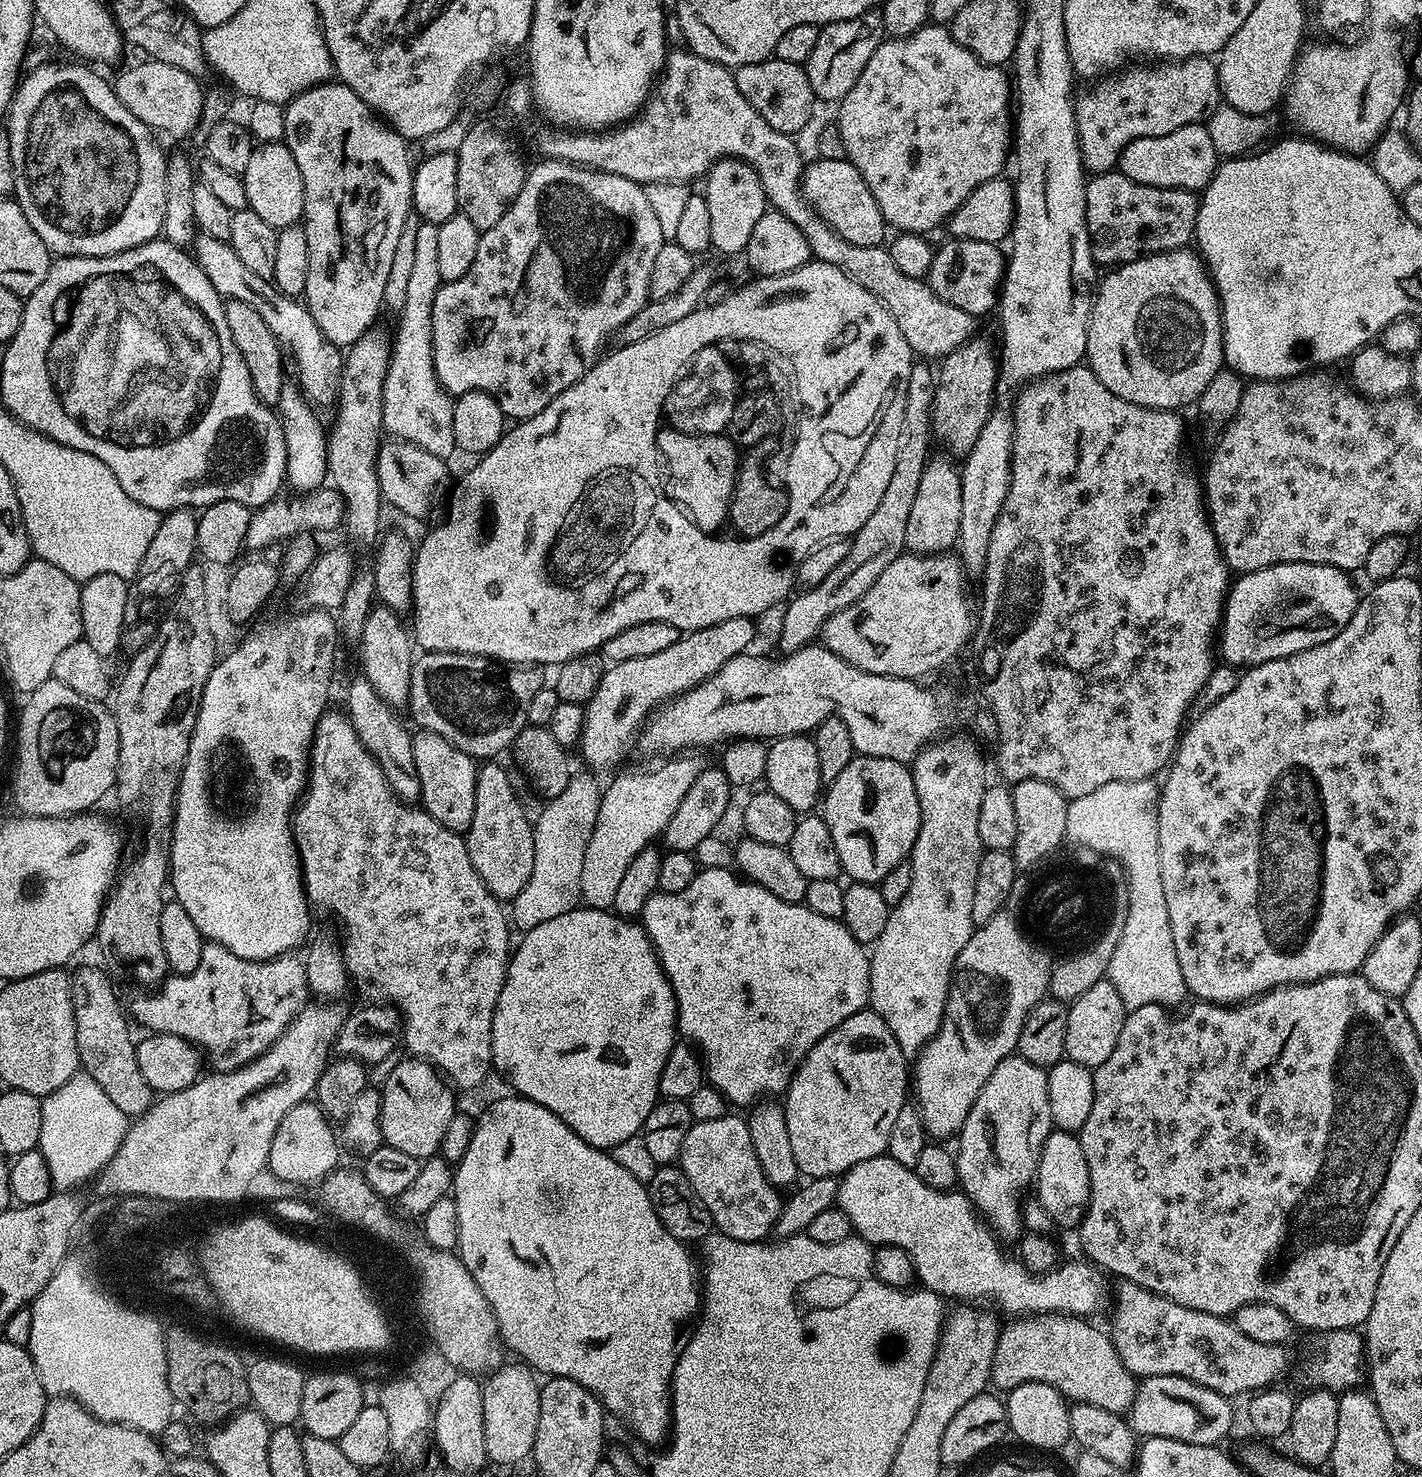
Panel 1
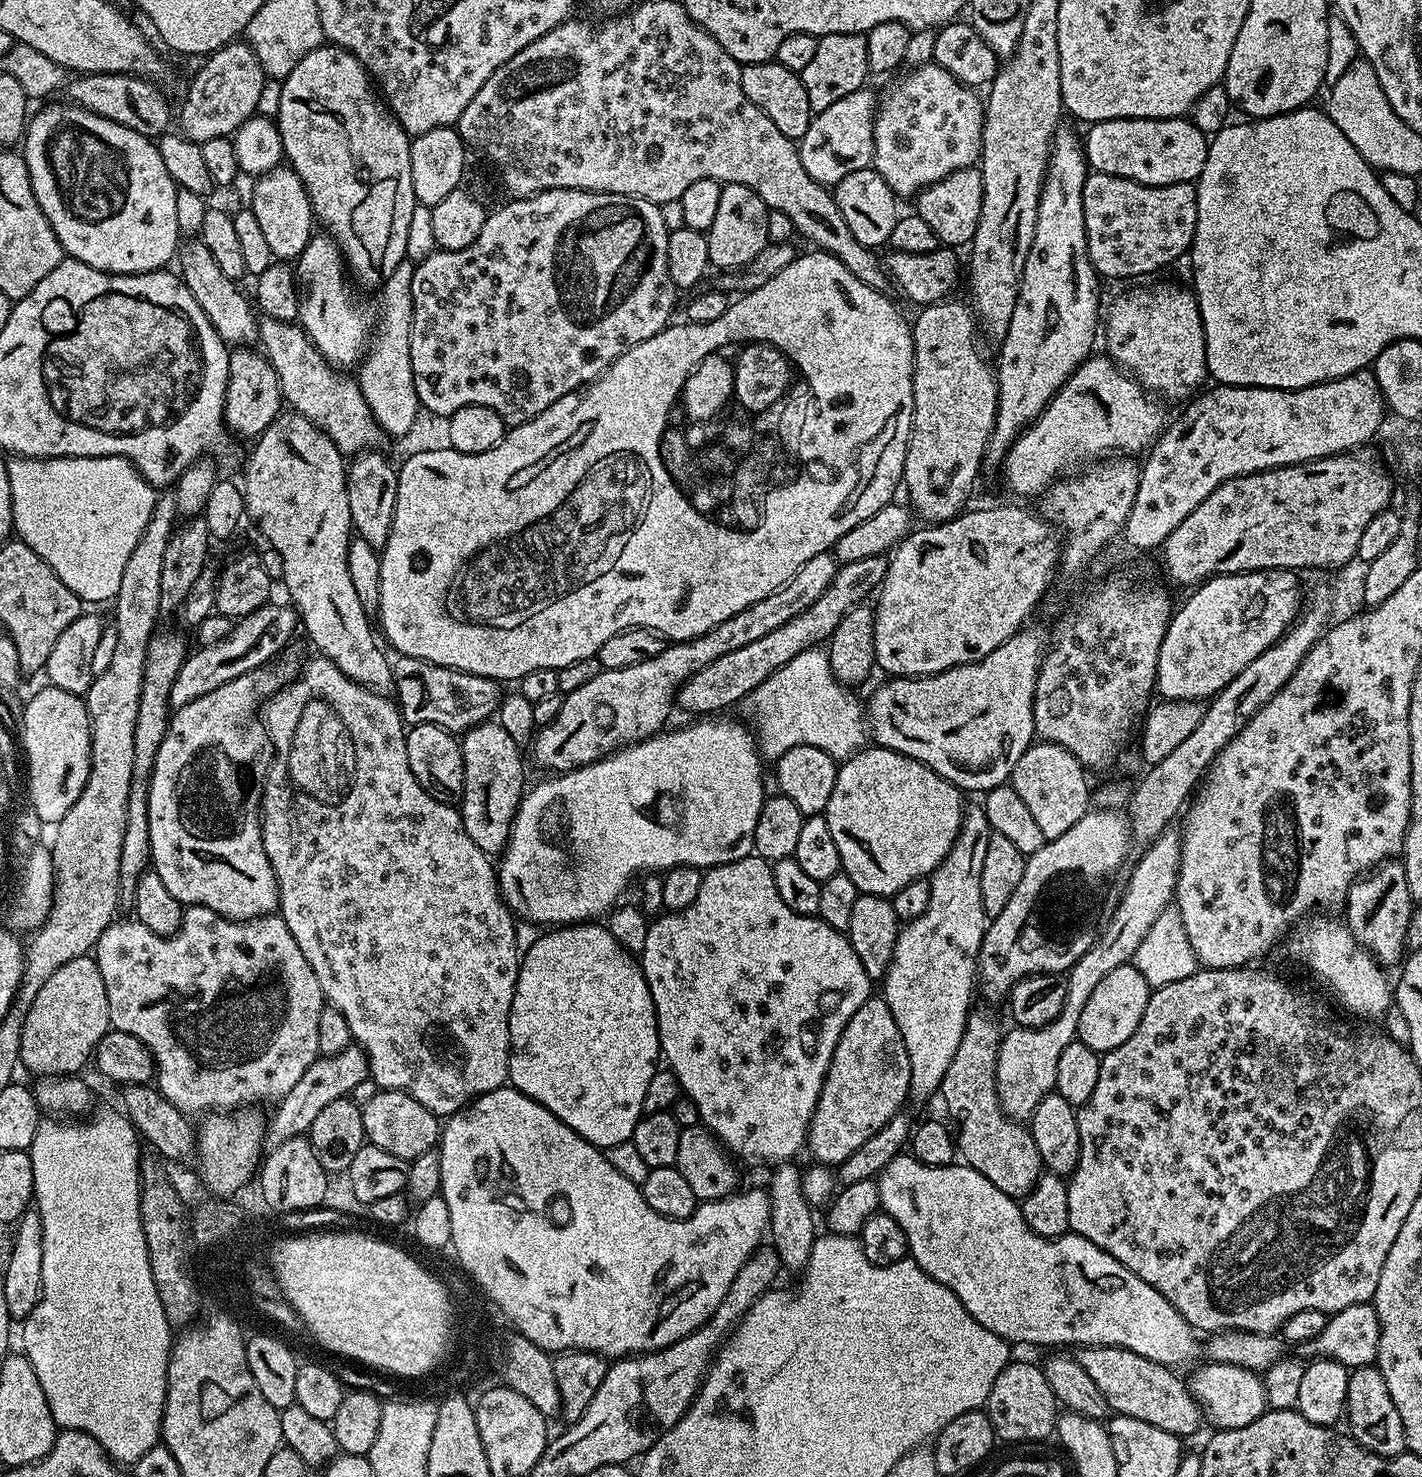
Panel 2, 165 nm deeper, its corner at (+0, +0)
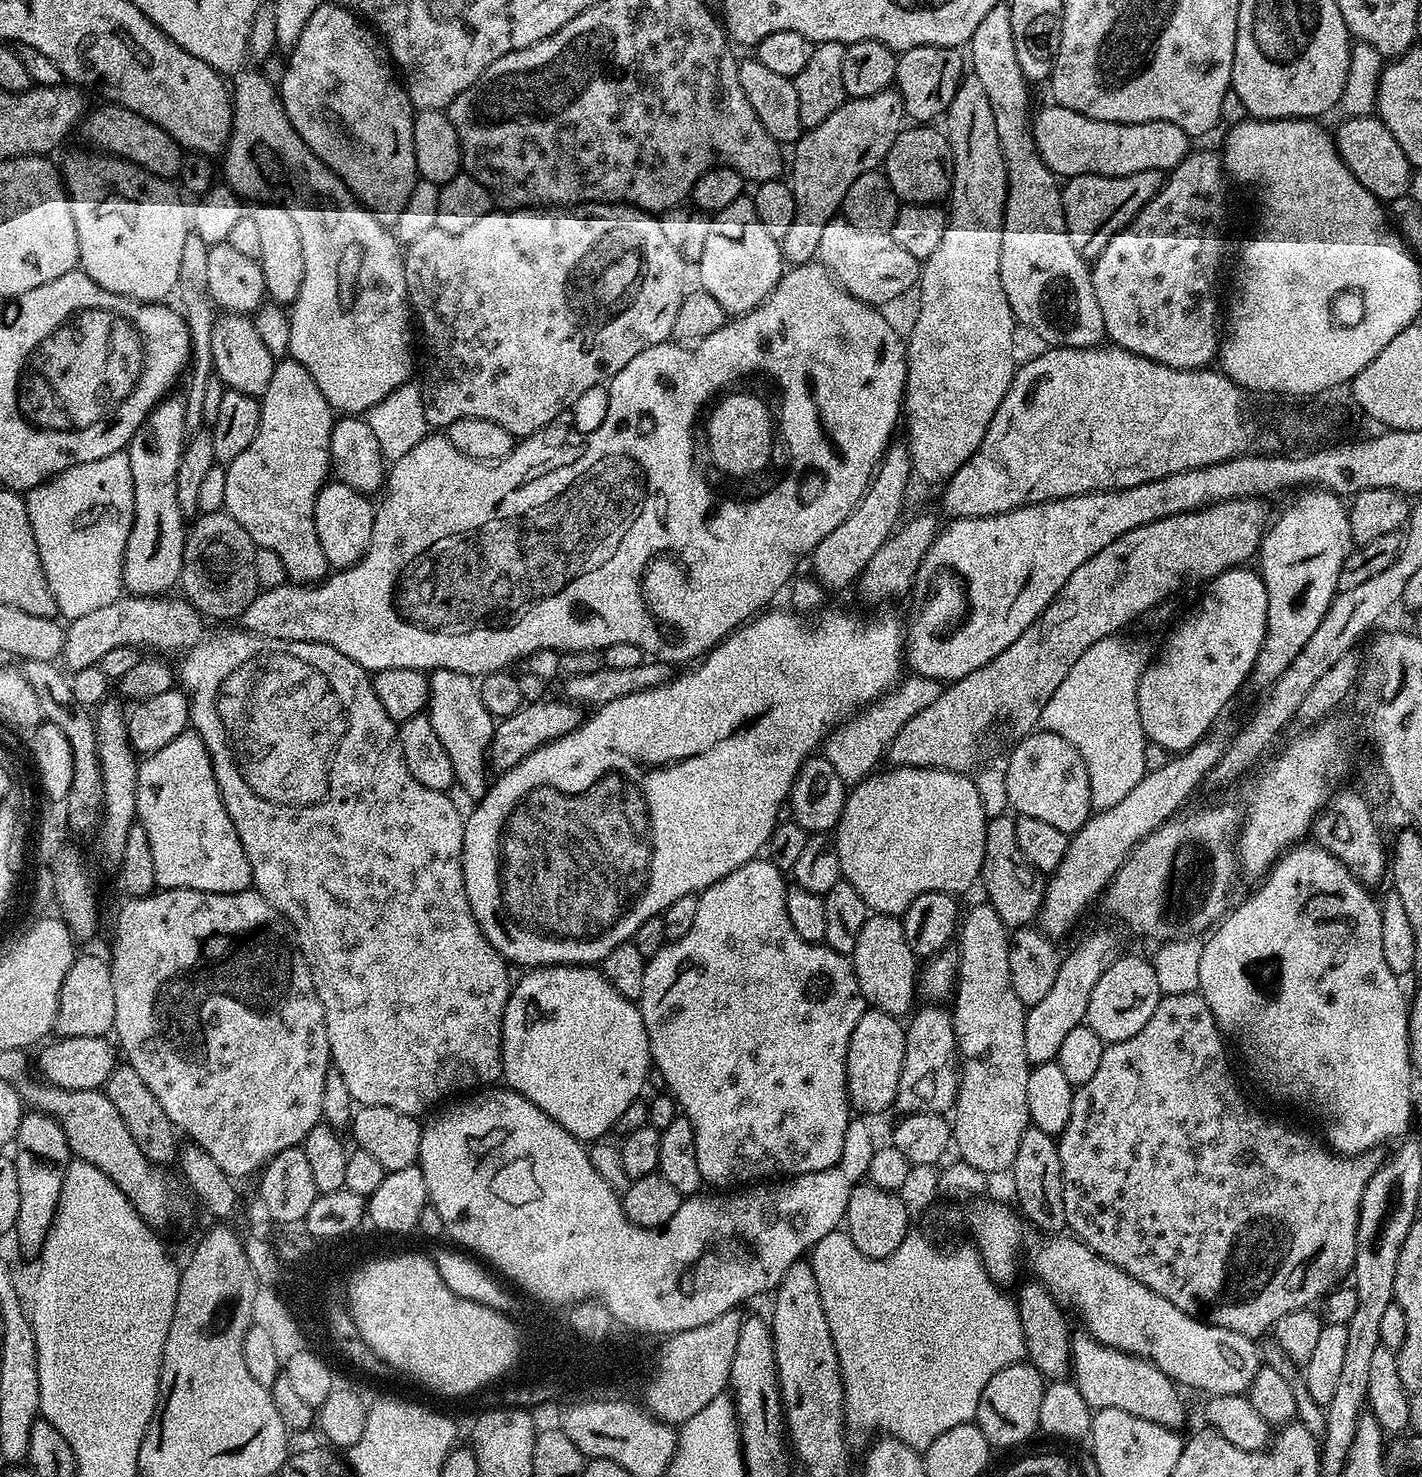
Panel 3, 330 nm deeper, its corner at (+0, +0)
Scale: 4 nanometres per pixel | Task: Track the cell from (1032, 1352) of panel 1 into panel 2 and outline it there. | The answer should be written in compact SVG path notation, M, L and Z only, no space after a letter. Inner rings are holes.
M1098 1346L1097 1348L1080 1348L1075 1353L1077 1362L1090 1374L1090 1379L1102 1390L1102 1398L1106 1398L1109 1409L1115 1415L1138 1418L1142 1422L1150 1422L1150 1426L1158 1426L1158 1430L1166 1430L1181 1438L1192 1436L1205 1423L1206 1417L1200 1403L1192 1397L1192 1391L1183 1379L1179 1380L1177 1373L1164 1364L1150 1362L1150 1358L1142 1358L1142 1354L1134 1354L1134 1350Z

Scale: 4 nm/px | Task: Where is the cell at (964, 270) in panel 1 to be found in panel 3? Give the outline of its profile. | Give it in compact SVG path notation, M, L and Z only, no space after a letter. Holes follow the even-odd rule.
M847 218L831 220L818 241L816 255L819 263L847 292L873 306L885 306L891 300L906 295L911 288L913 291L920 283L922 261L914 258L914 254L908 253L903 246L898 246L891 231L859 228Z

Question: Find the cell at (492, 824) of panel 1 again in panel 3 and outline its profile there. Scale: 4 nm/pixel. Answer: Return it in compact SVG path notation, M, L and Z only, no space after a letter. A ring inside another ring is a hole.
M438 668L428 676L428 691L426 715L430 726L434 726L434 734L438 734L442 746L446 746L446 754L450 754L456 784L464 787L466 795L479 798L490 784L486 765L496 724L482 704L477 681L461 672Z

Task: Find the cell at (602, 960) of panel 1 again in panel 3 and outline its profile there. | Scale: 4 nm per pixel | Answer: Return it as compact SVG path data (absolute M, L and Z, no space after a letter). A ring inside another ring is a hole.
M550 964L523 973L504 1007L500 1056L504 1059L503 1083L534 1102L581 1142L599 1141L615 1129L626 1106L641 1099L648 1068L650 1072L653 1067L639 1003L618 994L599 967L587 964Z

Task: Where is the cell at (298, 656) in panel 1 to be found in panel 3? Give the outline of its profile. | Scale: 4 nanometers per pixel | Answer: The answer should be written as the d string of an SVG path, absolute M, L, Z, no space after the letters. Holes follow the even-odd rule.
M186 730L174 738L174 742L166 742L162 750L158 750L153 756L143 757L139 761L138 790L136 791L136 814L138 823L146 826L146 835L150 838L150 850L154 850L154 874L156 883L161 889L189 888L199 892L247 892L252 888L252 871L250 862L242 850L242 842L238 838L238 830L234 830L234 822L230 822L230 814L222 802L222 794L218 790L218 782L214 778L212 759L197 732Z

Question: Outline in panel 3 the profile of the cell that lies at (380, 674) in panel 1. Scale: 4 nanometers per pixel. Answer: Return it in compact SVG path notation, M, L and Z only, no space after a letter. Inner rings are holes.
M329 482L318 494L314 506L314 528L318 530L318 542L322 542L322 554L326 554L329 569L353 568L366 554L374 530L376 509L365 493L339 482Z

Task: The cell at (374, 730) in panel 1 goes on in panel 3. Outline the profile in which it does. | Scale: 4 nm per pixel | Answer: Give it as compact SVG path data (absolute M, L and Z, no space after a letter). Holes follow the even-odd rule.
M291 358L281 359L277 363L274 374L270 374L270 386L266 386L264 395L259 397L259 402L260 425L258 426L258 434L254 434L254 442L250 442L250 446L246 446L246 450L242 450L242 454L238 454L238 458L234 458L226 465L226 498L224 499L223 511L230 513L243 526L246 534L250 534L250 538L255 544L266 550L274 550L282 558L289 581L312 586L323 581L330 572L326 562L326 554L322 554L322 542L318 542L318 530L314 528L314 506L318 494L330 480L330 469L332 467L330 434L334 423L334 409L331 404L326 402L322 390L318 390L318 382L314 382L314 378L310 378L310 370L306 370L306 366L302 366L297 360Z

